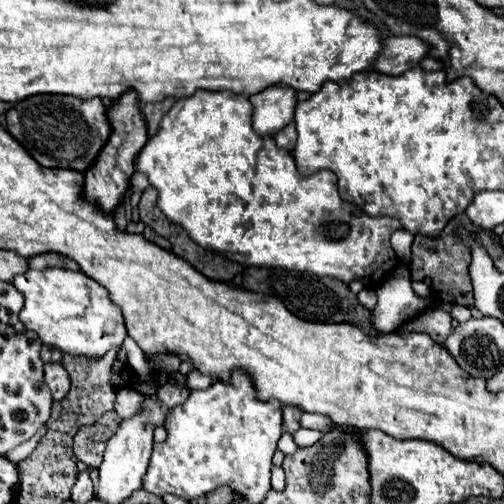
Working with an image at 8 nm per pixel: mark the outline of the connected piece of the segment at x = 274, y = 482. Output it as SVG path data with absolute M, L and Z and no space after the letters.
M272 466L271 469L271 487L272 489L282 492L285 489L286 480L285 473L280 466Z

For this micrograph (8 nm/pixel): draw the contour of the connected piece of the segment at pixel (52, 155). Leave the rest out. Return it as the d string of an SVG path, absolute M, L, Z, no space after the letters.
M37 94L21 100L7 112L7 132L47 168L69 168L77 172L89 170L101 148L111 136L107 108L101 98L79 100L61 94Z

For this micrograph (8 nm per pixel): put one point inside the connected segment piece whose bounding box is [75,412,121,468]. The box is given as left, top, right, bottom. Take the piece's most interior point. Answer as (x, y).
(90, 441)

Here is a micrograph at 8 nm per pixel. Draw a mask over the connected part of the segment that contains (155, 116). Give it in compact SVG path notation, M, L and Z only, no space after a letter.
M167 98L159 104L143 104L143 112L145 112L145 118L147 118L147 128L149 128L149 136L155 136L157 130L159 130L159 122L161 118L167 114L167 110L175 104L173 98Z

